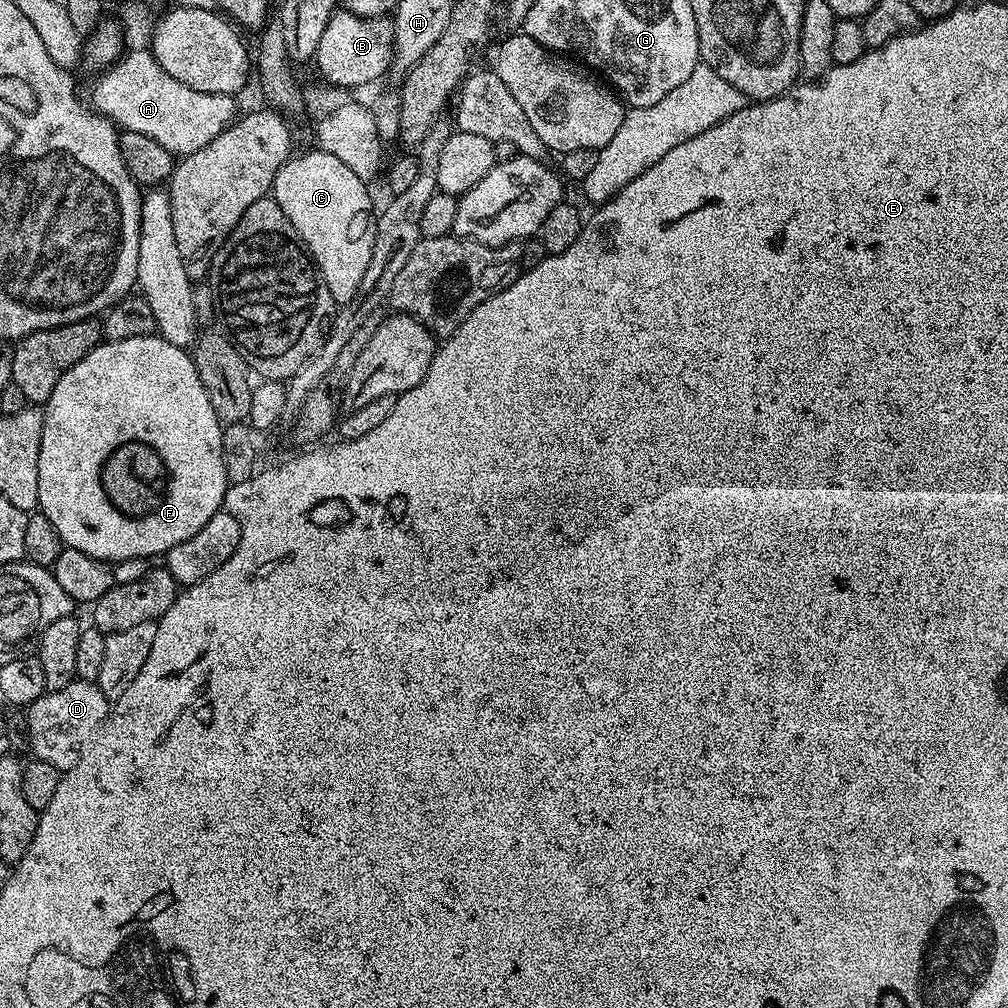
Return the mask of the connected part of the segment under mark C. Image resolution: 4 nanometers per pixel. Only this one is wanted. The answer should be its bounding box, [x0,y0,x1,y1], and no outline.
[270,150,374,305]

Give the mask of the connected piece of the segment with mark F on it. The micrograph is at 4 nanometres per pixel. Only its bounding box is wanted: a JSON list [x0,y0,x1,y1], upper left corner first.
[38,334,230,562]

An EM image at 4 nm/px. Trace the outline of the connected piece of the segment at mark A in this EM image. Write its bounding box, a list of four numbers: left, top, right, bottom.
[91,47,237,158]

